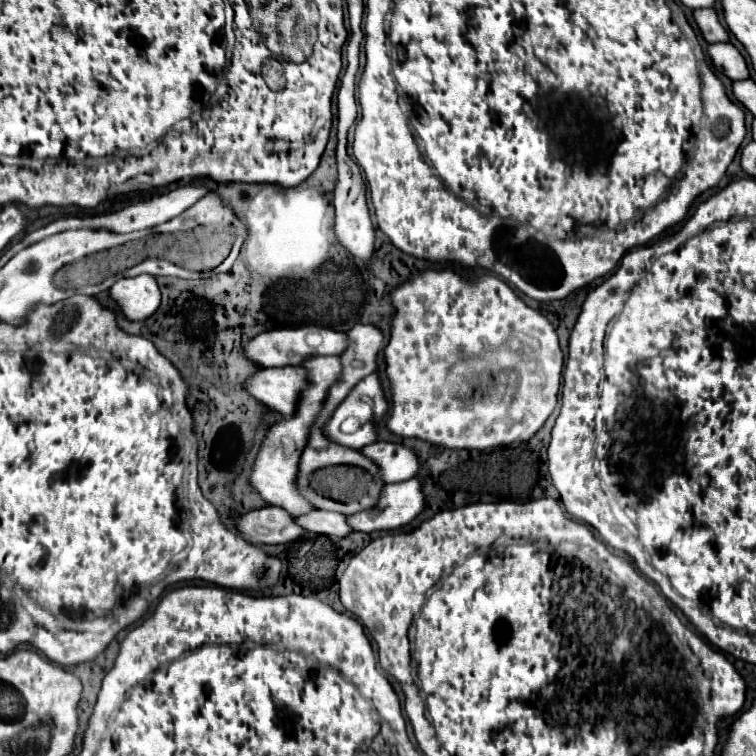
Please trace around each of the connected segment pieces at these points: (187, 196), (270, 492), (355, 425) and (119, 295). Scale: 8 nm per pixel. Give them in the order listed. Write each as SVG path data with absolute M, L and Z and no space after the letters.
M183 186L183 188L177 188L169 194L163 194L163 196L155 196L155 198L149 198L149 200L143 200L143 202L137 202L137 204L129 204L125 206L123 210L119 212L111 212L111 214L101 214L101 216L87 216L87 218L63 218L63 220L55 220L31 234L27 234L23 238L23 242L35 242L35 240L41 240L41 238L47 238L51 234L57 234L57 232L65 232L65 230L79 230L79 228L93 228L93 230L111 230L111 232L135 232L135 230L145 230L145 228L151 228L151 226L159 226L175 216L179 216L181 212L185 212L189 206L193 206L199 198L203 198L207 192L203 188L197 188L197 186Z
M315 356L315 358L309 358L307 362L301 362L299 366L303 366L305 370L311 370L311 386L307 386L307 390L303 390L303 398L299 398L299 410L295 410L295 414L291 418L285 416L267 428L263 444L251 466L251 476L249 476L251 488L267 504L279 506L279 508L287 510L291 516L301 516L301 514L307 514L313 510L313 506L297 492L297 486L295 486L297 460L307 446L309 426L311 426L315 414L321 410L325 390L331 386L331 382L335 382L339 378L339 372L341 372L339 356Z
M369 374L367 378L363 378L347 396L345 400L335 408L333 416L327 420L327 424L323 426L323 434L339 444L339 446L347 446L347 448L363 448L371 442L375 442L375 426L385 418L389 410L389 404L381 392L381 384L377 380L377 374Z
M141 274L137 278L121 278L109 290L111 300L127 320L149 318L161 302L161 292L153 276Z

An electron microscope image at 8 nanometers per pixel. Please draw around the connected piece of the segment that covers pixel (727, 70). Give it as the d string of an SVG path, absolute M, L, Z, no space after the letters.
M729 42L709 44L707 56L711 58L711 64L721 74L725 74L727 78L731 78L731 80L745 80L745 78L749 78L747 64L745 64L743 56L739 54L739 50L733 44L729 44Z

